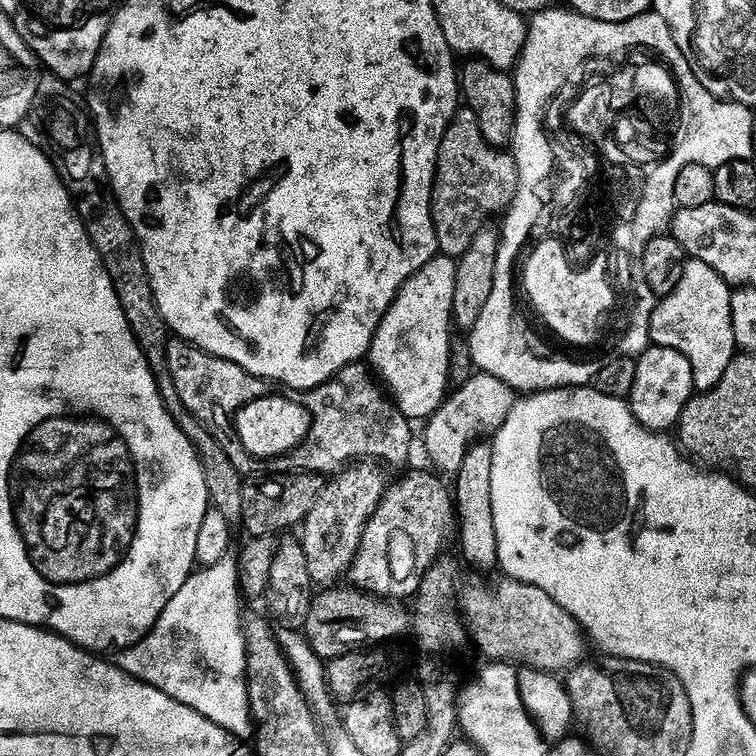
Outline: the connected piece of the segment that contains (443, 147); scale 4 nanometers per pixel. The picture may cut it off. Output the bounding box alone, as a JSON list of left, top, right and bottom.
[432,106,518,258]

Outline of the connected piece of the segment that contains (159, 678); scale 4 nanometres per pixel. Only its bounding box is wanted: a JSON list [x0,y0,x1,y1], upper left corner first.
[114,554,254,741]

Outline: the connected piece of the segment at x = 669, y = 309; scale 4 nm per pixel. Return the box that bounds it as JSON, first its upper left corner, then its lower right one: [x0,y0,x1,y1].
[648,259,735,392]

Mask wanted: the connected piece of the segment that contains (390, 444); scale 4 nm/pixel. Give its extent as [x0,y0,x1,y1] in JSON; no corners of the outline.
[294,363,412,474]

